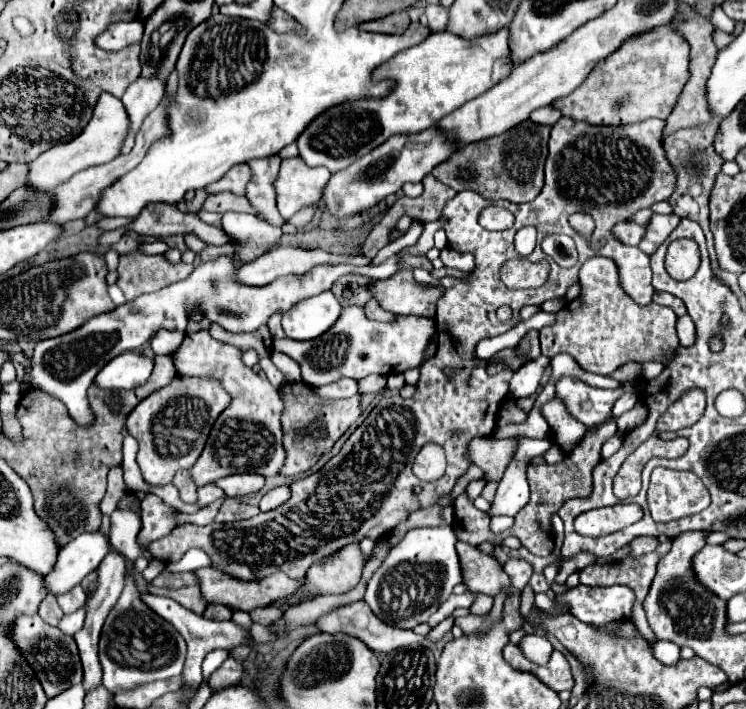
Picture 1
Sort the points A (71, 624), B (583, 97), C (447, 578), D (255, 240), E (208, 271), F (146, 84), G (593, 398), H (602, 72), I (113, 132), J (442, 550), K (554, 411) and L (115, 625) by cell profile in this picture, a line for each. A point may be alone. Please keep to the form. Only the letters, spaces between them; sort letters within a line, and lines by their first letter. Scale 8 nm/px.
A
B H
C J
D
E
F
G
I
K
L

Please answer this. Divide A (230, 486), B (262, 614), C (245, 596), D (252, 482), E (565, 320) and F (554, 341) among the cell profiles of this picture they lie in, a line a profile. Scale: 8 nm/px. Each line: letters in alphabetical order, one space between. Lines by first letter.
A D
B
C
E F

